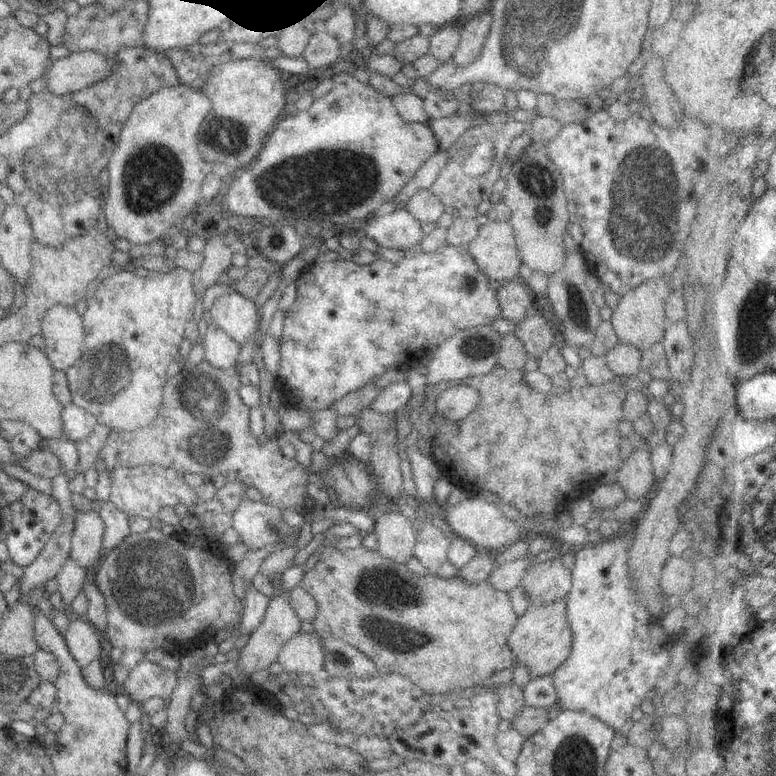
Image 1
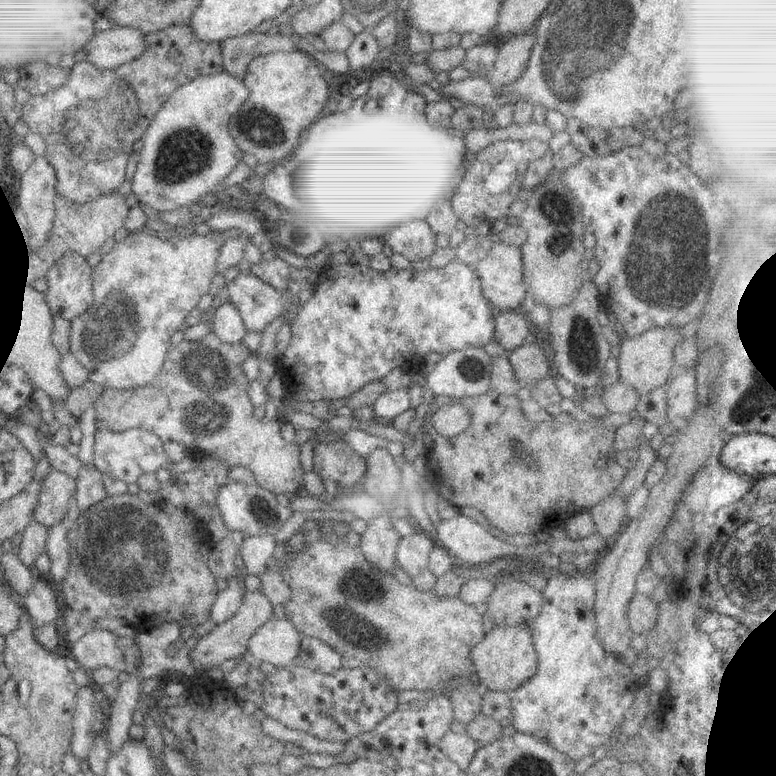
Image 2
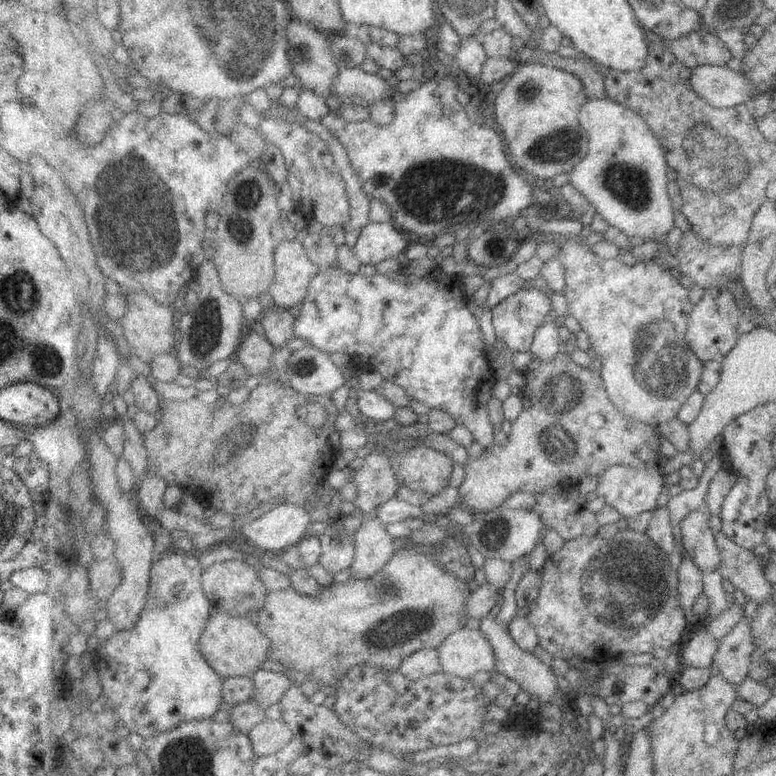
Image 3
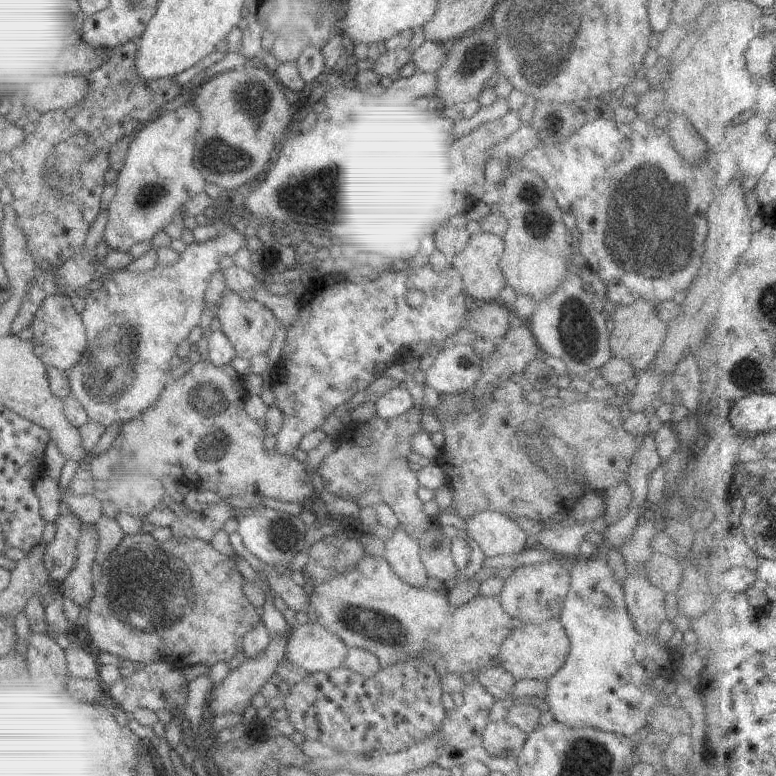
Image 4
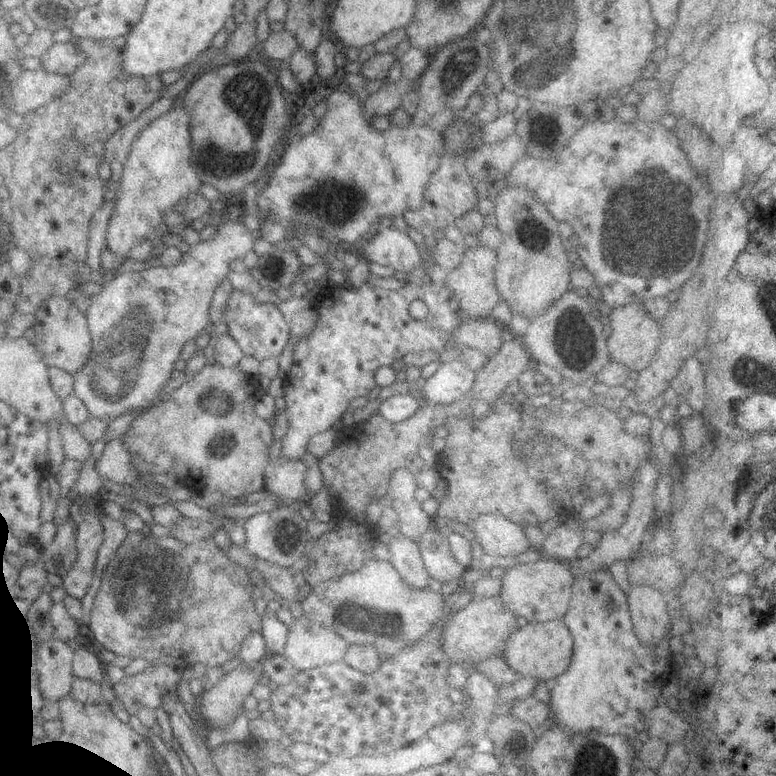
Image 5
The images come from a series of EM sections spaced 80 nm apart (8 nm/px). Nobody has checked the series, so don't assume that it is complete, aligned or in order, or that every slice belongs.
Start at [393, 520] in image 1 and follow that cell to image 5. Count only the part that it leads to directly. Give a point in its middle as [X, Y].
[403, 556]

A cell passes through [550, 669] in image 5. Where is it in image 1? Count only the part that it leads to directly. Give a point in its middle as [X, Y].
[540, 640]

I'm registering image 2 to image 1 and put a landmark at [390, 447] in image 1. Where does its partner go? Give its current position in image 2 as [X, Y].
[386, 448]

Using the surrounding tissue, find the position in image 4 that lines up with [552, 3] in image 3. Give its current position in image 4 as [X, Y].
[233, 6]

